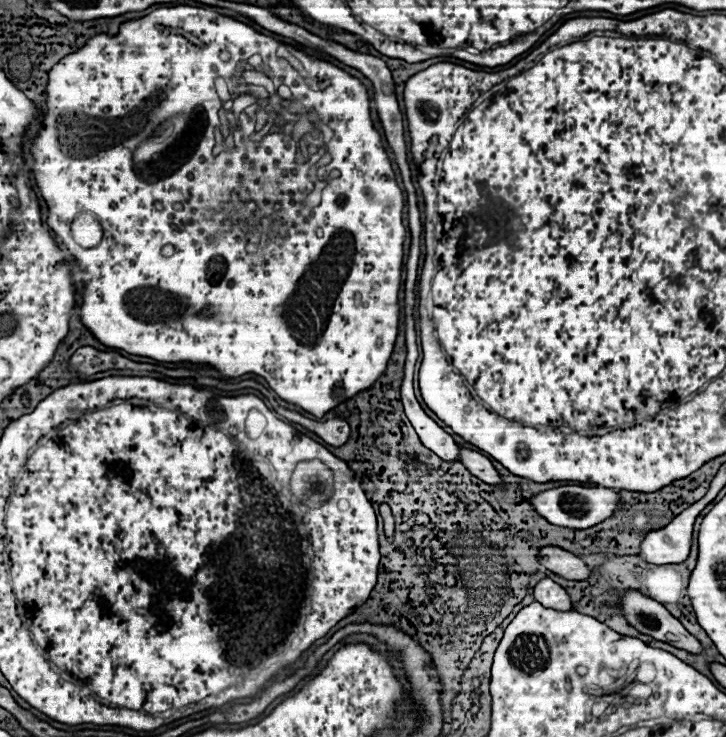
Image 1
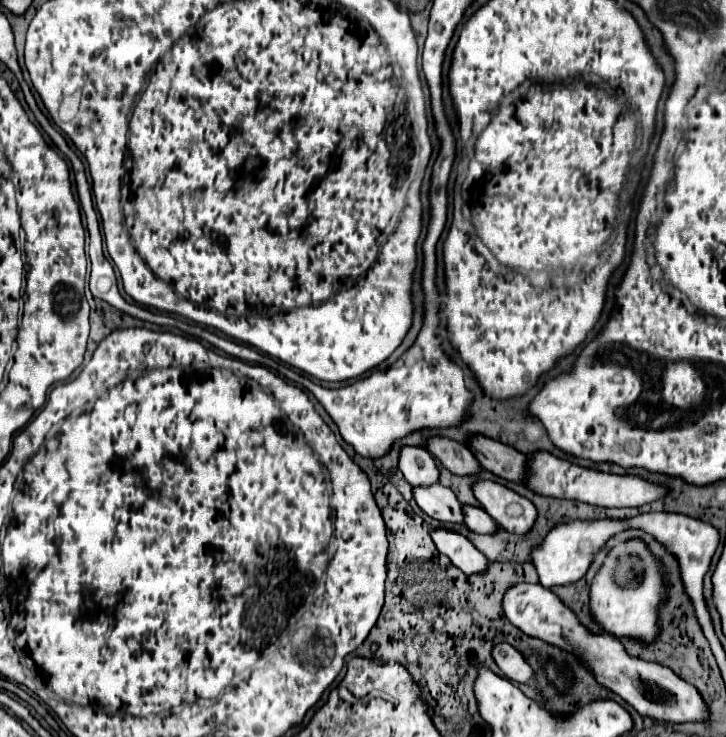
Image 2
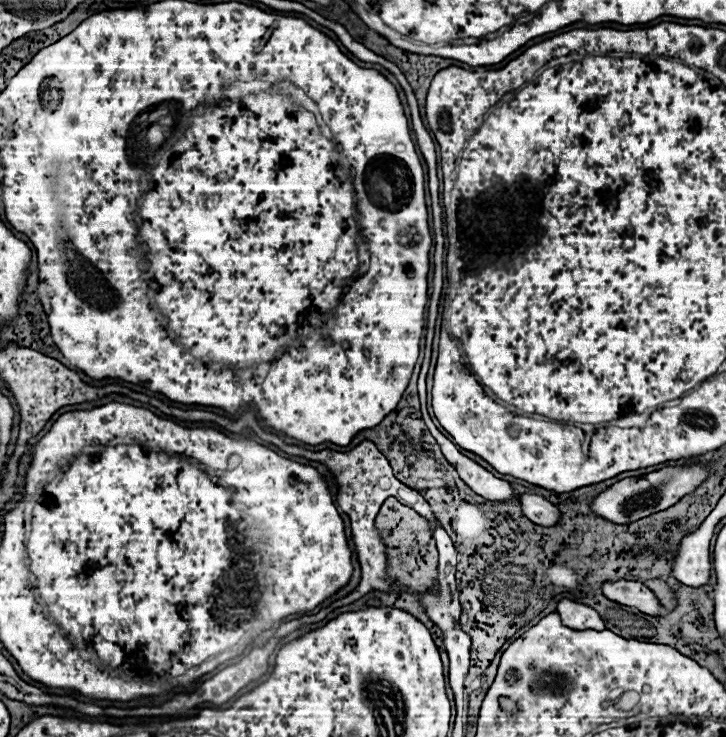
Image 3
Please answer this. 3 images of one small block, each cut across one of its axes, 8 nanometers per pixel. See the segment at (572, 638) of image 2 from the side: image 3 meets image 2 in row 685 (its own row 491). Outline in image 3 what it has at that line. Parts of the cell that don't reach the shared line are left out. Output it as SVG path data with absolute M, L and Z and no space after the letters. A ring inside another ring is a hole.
M696 464L690 468L662 468L658 472L650 472L642 478L624 478L616 484L612 484L610 488L602 490L590 504L592 512L608 522L616 522L616 524L628 524L628 522L636 522L648 514L656 514L656 510L666 510L668 506L676 504L684 494L692 492L704 478L708 476L706 466Z

